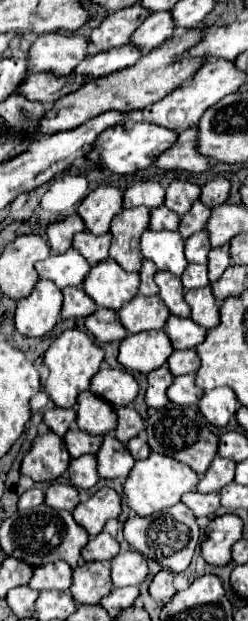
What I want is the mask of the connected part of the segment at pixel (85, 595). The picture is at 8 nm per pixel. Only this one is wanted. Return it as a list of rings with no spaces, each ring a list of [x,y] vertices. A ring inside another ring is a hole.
[[[82,562],[74,568],[70,592],[78,604],[98,604],[112,590],[110,568],[102,562]]]

